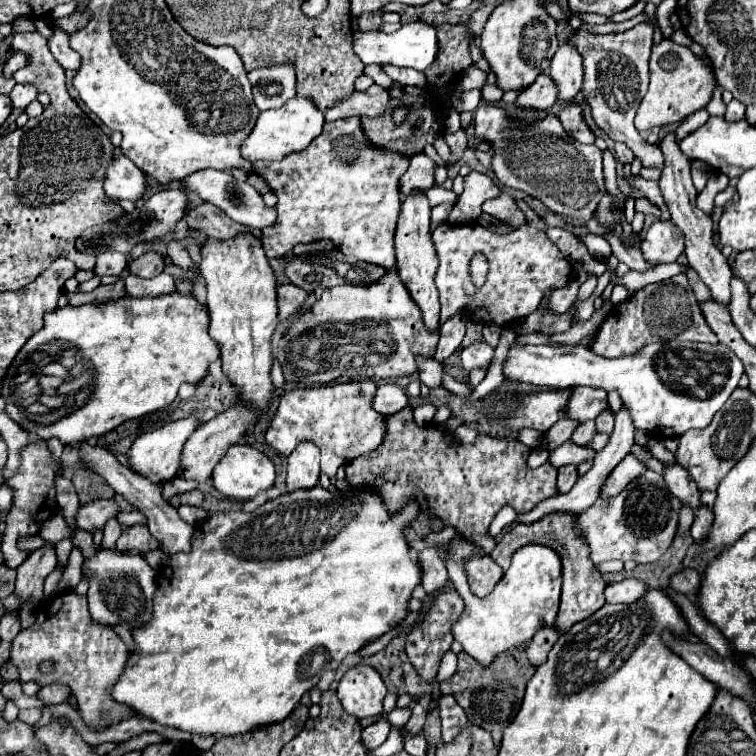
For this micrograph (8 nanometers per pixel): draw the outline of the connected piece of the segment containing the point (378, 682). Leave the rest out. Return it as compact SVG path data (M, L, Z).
M363 663L351 667L337 687L343 709L355 717L379 717L385 693L387 687L377 669Z

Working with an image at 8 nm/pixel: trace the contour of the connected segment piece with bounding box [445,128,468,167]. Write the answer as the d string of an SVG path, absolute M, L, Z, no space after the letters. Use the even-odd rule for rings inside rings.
M462 128L451 135L446 135L445 140L451 150L451 156L446 162L446 165L450 167L463 157L465 150L468 148L468 141Z

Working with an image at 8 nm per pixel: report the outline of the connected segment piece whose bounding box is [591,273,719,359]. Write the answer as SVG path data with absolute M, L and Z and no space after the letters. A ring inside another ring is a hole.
M679 273L667 281L647 285L645 289L631 295L627 301L613 307L605 323L601 325L597 339L593 343L593 353L615 359L625 357L631 353L637 353L643 349L643 345L669 339L677 341L707 341L707 343L719 343L717 335L707 327L707 321L699 309L699 303L687 283L687 275Z

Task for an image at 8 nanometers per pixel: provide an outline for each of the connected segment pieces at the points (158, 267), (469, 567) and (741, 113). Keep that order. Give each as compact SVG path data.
M145 253L143 257L135 259L129 263L129 273L137 275L141 279L151 279L157 277L165 269L165 261L157 253Z
M473 555L465 561L465 573L467 573L471 591L477 597L485 597L493 591L495 583L501 579L503 569L499 565L495 565L495 561L491 557Z
M731 101L727 105L727 113L725 113L725 119L727 121L739 121L745 117L745 105L739 103L739 101Z

